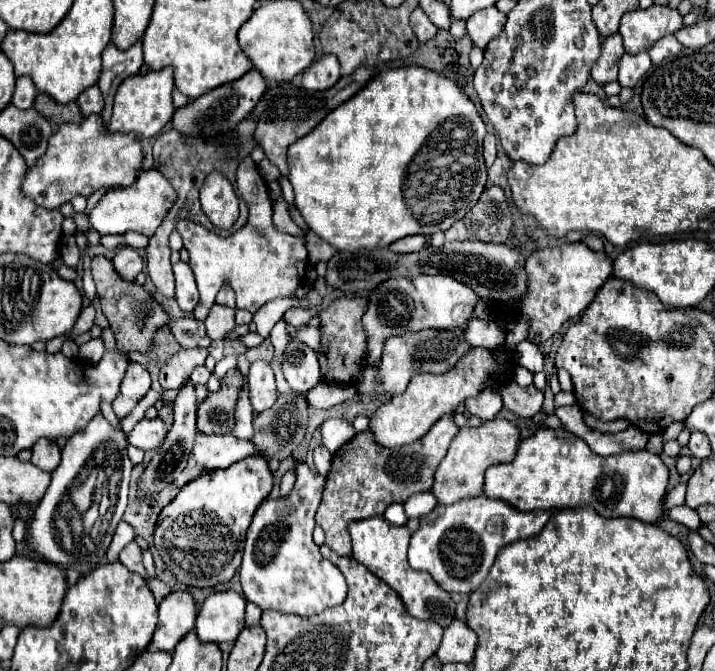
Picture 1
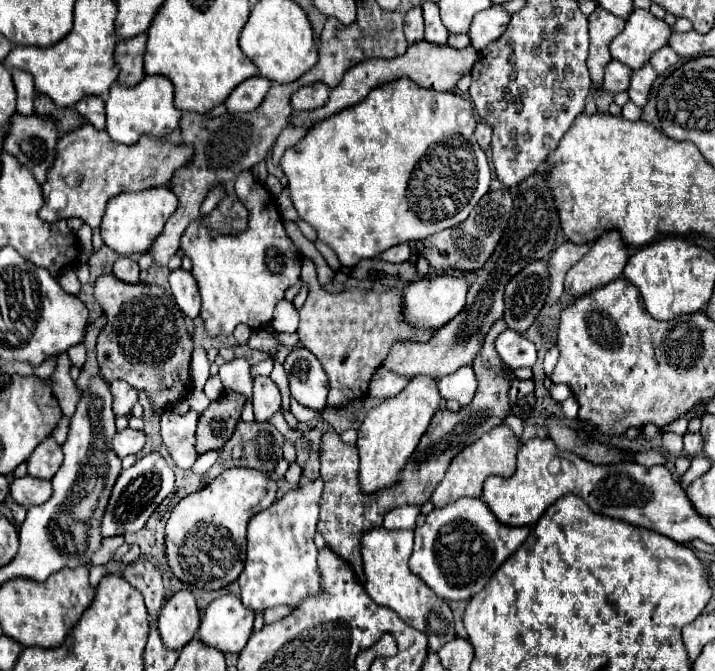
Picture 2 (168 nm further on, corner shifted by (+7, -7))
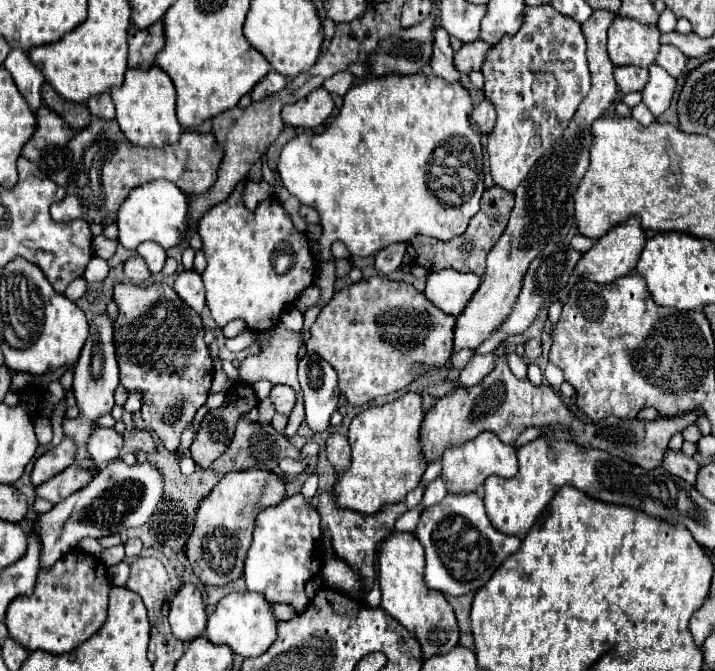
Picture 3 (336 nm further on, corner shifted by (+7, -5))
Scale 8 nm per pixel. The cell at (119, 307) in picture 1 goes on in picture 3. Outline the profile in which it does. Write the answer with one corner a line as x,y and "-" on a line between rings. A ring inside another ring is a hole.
116,284
114,300
120,306
114,328
120,384
128,392
136,388
144,392
142,420
162,440
162,444
174,452
180,444
184,426
188,426
196,410
206,402
214,378
214,362
210,358
208,344
204,342
202,320
168,284
152,284
146,288
-
178,400
184,400
180,420
174,424
164,424
162,414

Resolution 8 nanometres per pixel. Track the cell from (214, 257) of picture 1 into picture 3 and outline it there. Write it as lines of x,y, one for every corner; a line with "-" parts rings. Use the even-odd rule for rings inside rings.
244,182
200,220
198,234
202,236
208,260
208,266
202,272
206,304
218,328
240,318
252,332
266,332
276,326
282,310
314,284
318,266
310,252
308,236
294,228
294,222
280,200
270,196
250,212
242,204
242,190

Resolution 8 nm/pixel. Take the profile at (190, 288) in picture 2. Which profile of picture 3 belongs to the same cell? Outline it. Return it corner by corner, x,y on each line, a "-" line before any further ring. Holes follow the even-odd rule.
182,270
182,272
176,276
174,290
176,290
176,294
178,294
192,310
196,310
198,314
202,314
202,308
204,308
204,304
206,304
206,298
204,298
204,284
202,284
202,278
200,278
198,272
194,272
194,270

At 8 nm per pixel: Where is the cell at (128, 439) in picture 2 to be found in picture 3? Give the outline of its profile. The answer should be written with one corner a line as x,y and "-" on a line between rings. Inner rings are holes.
98,428
88,440
88,454
96,464
104,464
116,460
122,446
124,438
114,428

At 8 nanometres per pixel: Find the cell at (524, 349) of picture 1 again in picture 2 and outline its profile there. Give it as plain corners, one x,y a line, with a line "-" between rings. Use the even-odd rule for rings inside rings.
504,330
494,340
494,348
496,348
498,356
502,358
502,362
512,370
516,370
516,368
532,368
534,362
536,362
534,344
530,340
526,340
518,332

